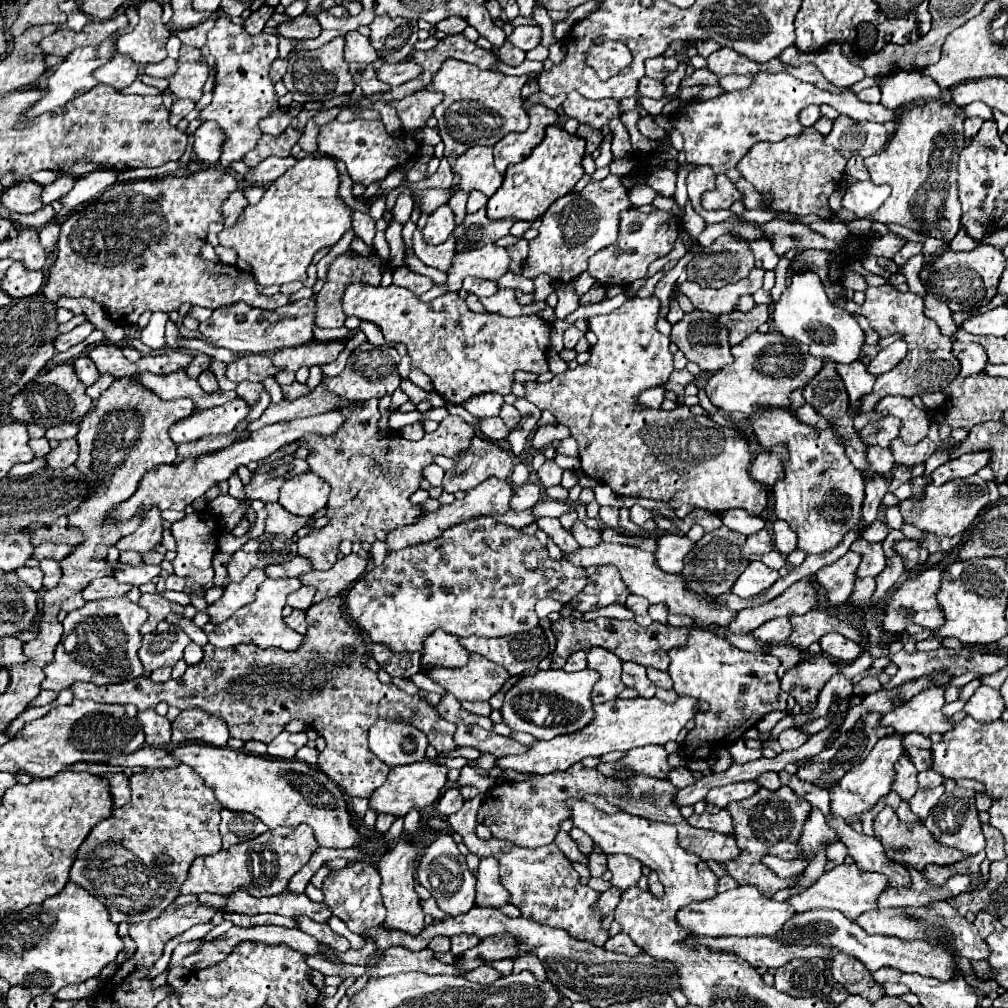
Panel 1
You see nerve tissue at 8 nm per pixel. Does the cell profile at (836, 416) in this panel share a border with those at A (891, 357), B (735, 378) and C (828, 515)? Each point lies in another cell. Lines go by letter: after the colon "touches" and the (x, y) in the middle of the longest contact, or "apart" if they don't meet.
A: apart
B: touches (815, 374)
C: touches (846, 453)

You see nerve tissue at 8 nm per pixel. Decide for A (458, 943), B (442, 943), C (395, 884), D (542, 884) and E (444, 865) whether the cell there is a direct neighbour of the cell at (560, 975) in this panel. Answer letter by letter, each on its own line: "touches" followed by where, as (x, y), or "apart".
A: touches (467, 933)
B: touches (437, 936)
C: touches (402, 931)
D: touches (562, 930)
E: touches (461, 914)

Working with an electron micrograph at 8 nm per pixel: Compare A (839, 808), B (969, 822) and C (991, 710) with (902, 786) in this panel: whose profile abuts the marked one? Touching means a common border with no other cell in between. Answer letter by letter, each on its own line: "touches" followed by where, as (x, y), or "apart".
A: touches (895, 771)
B: apart
C: apart

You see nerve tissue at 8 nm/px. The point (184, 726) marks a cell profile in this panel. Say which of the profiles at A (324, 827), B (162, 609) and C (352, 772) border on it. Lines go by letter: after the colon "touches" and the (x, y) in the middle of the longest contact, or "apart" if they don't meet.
A: touches (201, 743)
B: apart
C: touches (210, 714)

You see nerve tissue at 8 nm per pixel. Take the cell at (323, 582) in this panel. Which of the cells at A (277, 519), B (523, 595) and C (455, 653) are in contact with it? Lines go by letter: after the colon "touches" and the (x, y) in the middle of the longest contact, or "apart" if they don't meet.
A: apart
B: touches (358, 579)
C: apart

